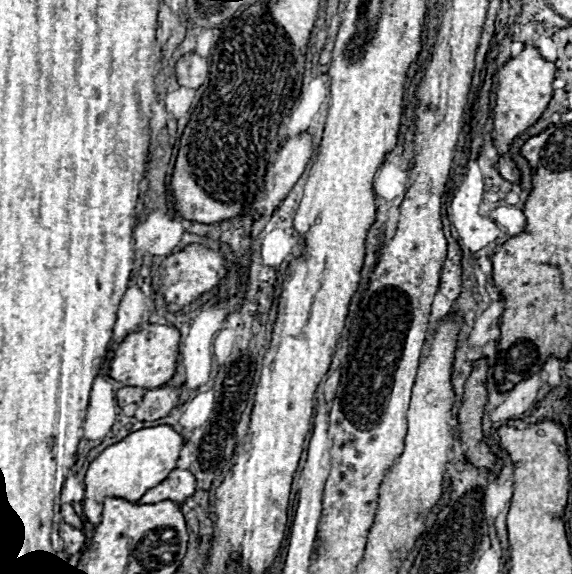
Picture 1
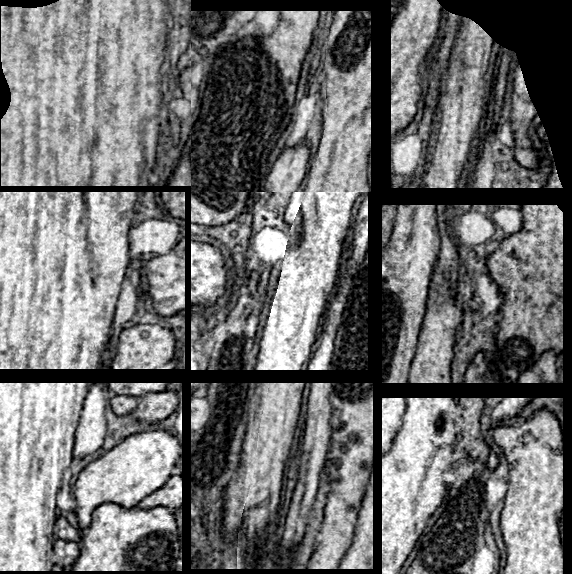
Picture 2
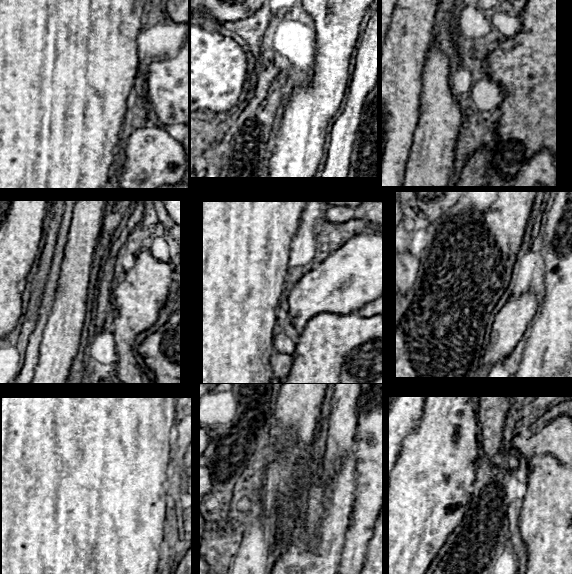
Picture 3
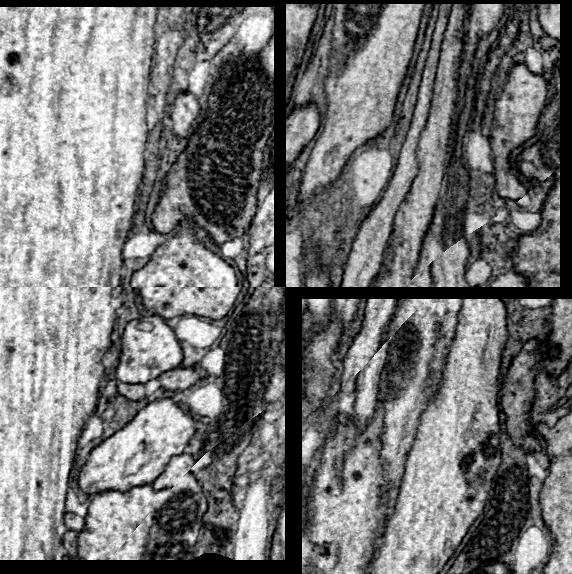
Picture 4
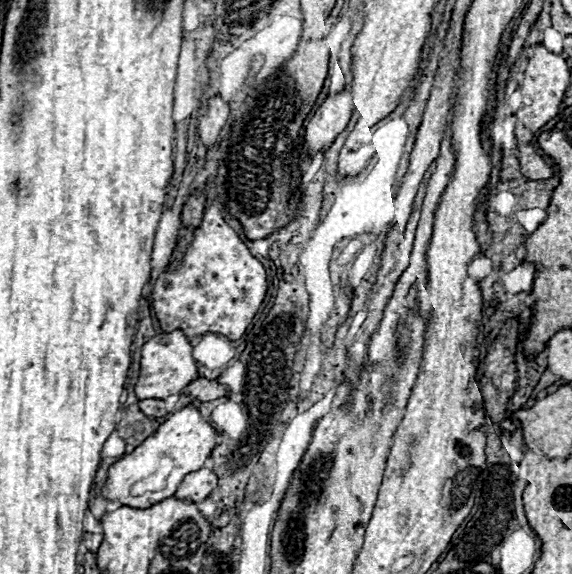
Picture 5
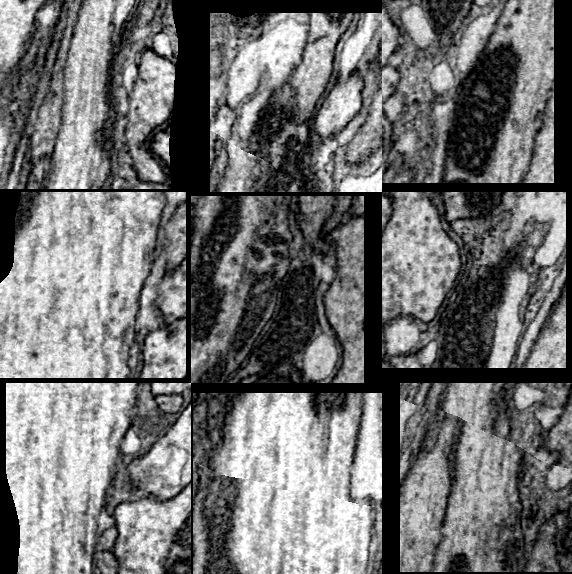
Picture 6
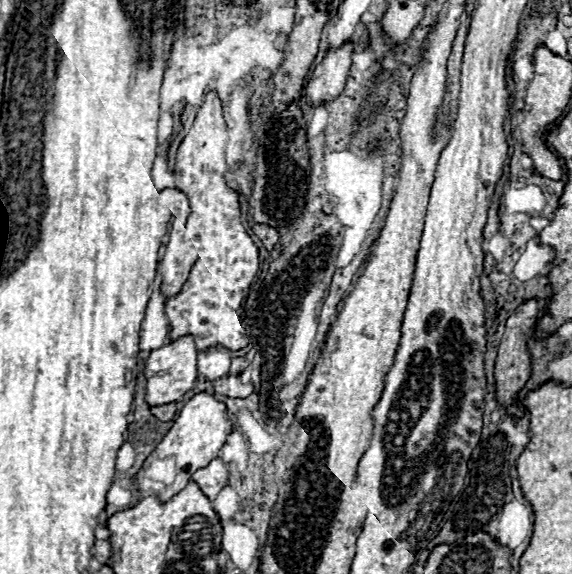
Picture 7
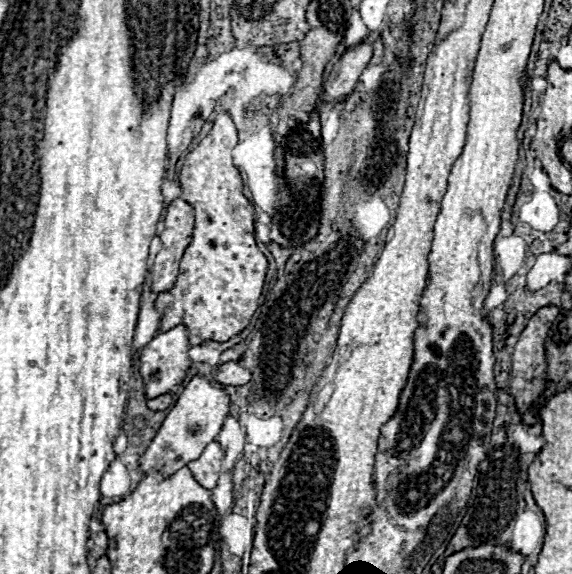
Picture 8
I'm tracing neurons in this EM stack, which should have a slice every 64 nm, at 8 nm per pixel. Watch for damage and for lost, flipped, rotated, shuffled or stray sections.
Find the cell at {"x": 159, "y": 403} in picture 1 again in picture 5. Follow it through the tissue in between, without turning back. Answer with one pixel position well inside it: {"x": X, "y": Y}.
{"x": 203, "y": 389}

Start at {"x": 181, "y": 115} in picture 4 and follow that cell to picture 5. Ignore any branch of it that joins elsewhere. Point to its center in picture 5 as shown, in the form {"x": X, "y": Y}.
{"x": 216, "y": 118}

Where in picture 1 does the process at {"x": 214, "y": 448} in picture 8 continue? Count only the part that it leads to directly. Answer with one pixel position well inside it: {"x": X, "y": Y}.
{"x": 181, "y": 484}

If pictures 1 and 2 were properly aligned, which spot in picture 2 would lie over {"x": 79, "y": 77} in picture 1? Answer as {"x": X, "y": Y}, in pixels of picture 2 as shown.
{"x": 78, "y": 84}

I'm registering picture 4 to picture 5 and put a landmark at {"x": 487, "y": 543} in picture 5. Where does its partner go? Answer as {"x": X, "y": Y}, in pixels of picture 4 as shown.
{"x": 506, "y": 538}

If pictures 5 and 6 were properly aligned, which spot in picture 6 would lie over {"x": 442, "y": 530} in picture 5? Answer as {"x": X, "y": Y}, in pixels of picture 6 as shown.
{"x": 240, "y": 338}

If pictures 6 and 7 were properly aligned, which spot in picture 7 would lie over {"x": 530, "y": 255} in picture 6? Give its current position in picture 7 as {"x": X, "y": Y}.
{"x": 327, "y": 255}

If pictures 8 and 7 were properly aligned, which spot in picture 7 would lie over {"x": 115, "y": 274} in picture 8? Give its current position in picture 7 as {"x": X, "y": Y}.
{"x": 123, "y": 286}

